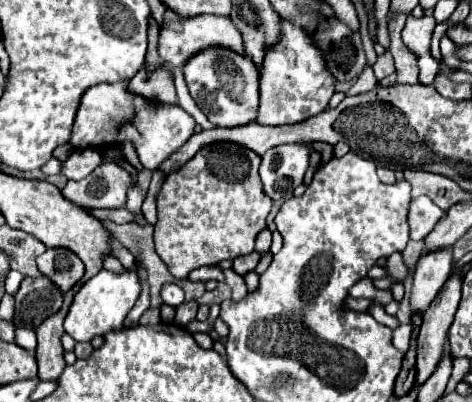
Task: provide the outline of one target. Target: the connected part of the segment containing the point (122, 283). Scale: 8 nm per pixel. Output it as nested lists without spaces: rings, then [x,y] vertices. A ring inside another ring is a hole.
[[[133,263],[131,269],[121,269],[121,273],[101,269],[93,279],[89,279],[73,299],[69,315],[65,319],[65,331],[75,341],[91,341],[95,335],[107,335],[109,331],[119,331],[127,313],[133,309],[135,301],[141,295],[139,265]]]

